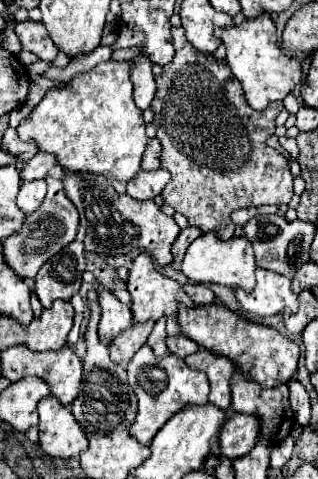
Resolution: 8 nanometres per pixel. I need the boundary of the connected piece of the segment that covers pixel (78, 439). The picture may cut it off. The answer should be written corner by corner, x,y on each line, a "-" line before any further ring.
48,395
38,403
40,415
40,447
60,459
70,459
88,447
88,437
76,423
70,409
66,409
56,397

